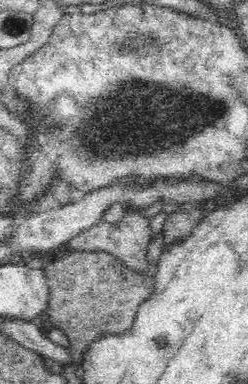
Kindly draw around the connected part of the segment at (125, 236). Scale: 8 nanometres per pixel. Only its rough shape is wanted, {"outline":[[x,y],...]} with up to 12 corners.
{"outline":[[125,210],[68,242],[71,252],[106,252],[136,272],[152,273],[146,250],[151,219]]}

